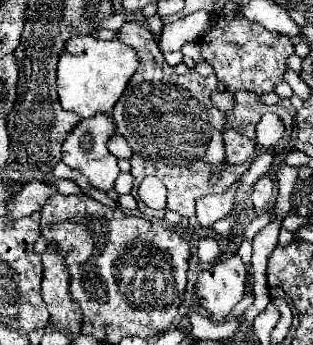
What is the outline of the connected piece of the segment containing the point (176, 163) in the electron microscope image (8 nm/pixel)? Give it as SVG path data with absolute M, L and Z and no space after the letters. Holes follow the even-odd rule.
M128 21L128 23L124 23L118 31L116 31L116 39L118 41L122 41L122 43L126 43L128 47L132 47L132 49L136 49L138 51L138 57L140 57L140 67L138 67L138 71L132 75L132 79L128 81L128 85L126 85L126 89L124 89L124 93L122 93L122 97L120 97L120 101L116 103L116 107L114 107L114 121L116 121L116 129L118 129L118 133L128 141L128 145L132 147L132 151L134 151L134 155L132 155L132 159L130 159L130 165L132 165L132 177L134 177L134 189L132 189L132 197L136 199L136 203L138 203L138 209L140 209L140 213L144 213L146 217L158 217L158 219L162 219L162 211L152 211L150 207L146 207L140 199L138 199L138 195L136 195L136 191L138 191L138 185L140 185L140 181L144 179L144 177L148 177L148 175L154 175L154 177L158 177L164 185L166 185L166 189L168 189L168 203L166 203L166 209L170 209L170 211L176 211L176 213L180 213L182 217L192 217L194 215L194 203L200 199L200 197L204 197L204 195L210 195L210 193L224 193L224 191L228 191L228 187L250 167L250 163L254 161L254 159L250 159L250 161L246 161L246 163L242 163L242 165L228 165L226 163L226 143L224 143L224 129L232 129L232 131L238 131L238 133L242 133L242 135L246 135L248 139L254 139L256 137L256 133L254 133L254 127L256 127L256 123L260 121L260 117L266 113L266 111L276 111L276 113L280 113L282 117L284 117L284 121L288 121L288 117L286 117L286 111L282 109L282 107L268 107L268 105L264 105L262 101L260 101L260 97L256 95L256 93L248 93L248 91L236 91L234 93L234 111L230 113L230 115L224 115L222 111L218 111L216 107L214 107L214 103L212 103L212 93L216 93L216 91L226 91L226 87L224 85L220 85L220 81L216 81L216 75L210 75L210 77L200 77L196 71L188 71L186 75L176 75L174 73L174 69L164 61L164 57L162 57L162 53L160 53L160 49L158 49L158 43L154 41L154 37L152 37L152 33L146 29L146 27L142 27L140 23L132 23L132 21ZM216 169L220 169L220 175L218 175L218 181L216 183L212 183L212 173L216 171Z

